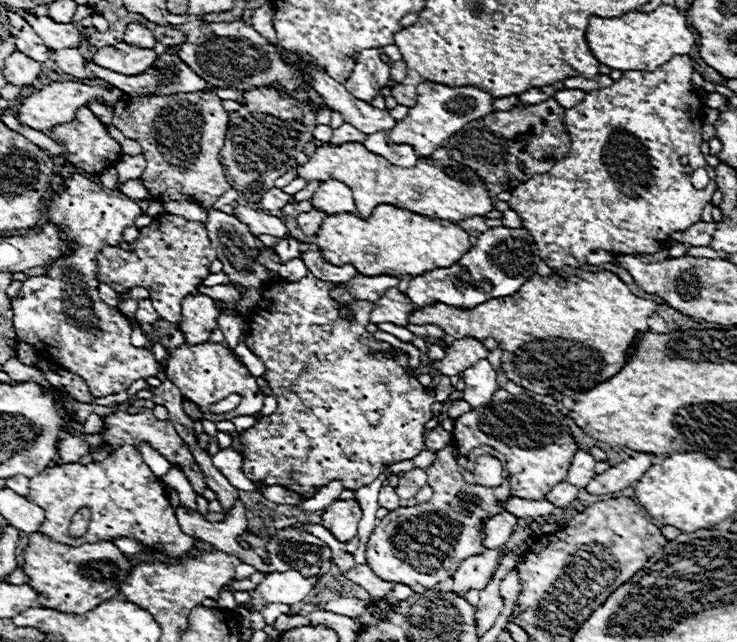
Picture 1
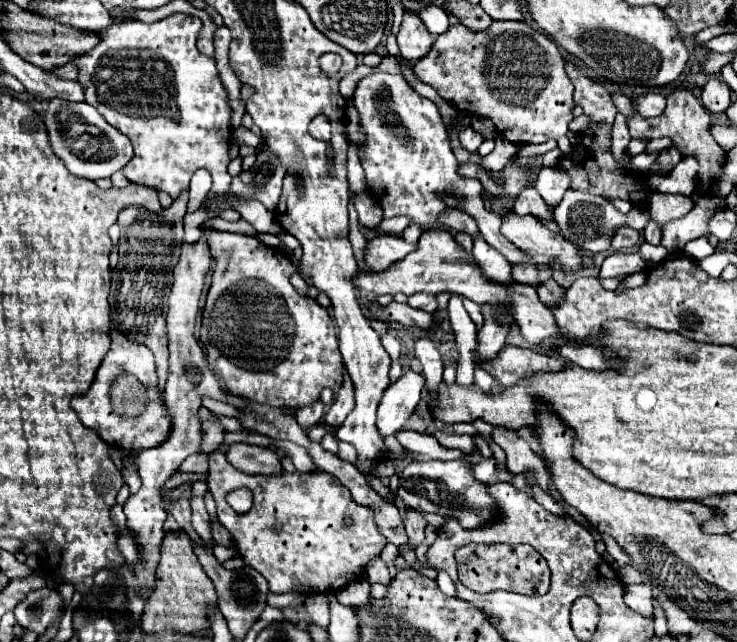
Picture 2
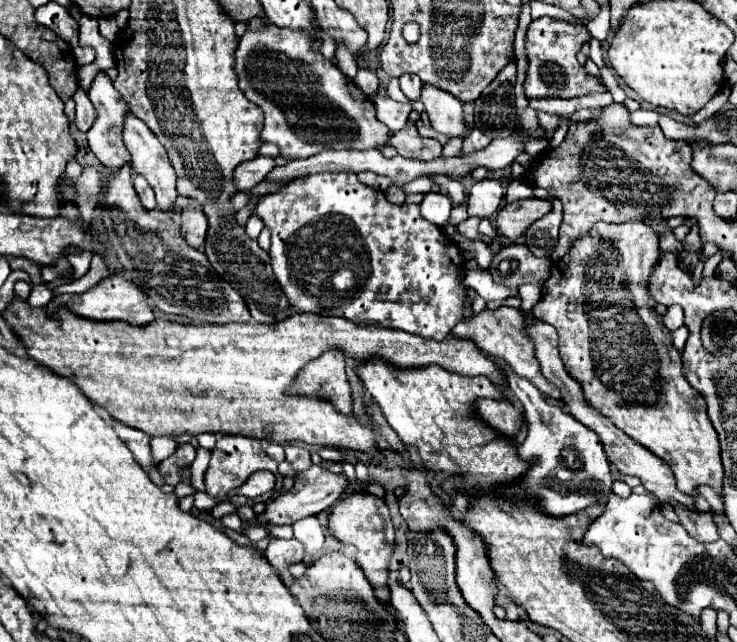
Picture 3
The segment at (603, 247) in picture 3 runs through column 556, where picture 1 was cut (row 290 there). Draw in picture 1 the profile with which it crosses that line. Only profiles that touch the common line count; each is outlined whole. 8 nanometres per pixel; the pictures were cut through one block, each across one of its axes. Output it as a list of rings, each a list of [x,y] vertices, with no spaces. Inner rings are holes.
[[[310,272],[298,282],[270,280],[250,312],[250,330],[244,338],[246,346],[264,362],[264,380],[278,400],[274,414],[260,418],[240,434],[244,472],[254,482],[278,484],[308,498],[316,494],[314,488],[338,478],[344,480],[348,490],[358,490],[376,480],[386,466],[418,456],[424,450],[422,430],[432,418],[430,406],[434,402],[434,396],[426,394],[424,386],[406,372],[408,354],[394,350],[388,342],[376,340],[366,331],[374,302],[350,300],[338,304],[330,296],[332,288],[336,284],[318,280]],[[340,308],[350,308],[354,320],[342,318]]]

